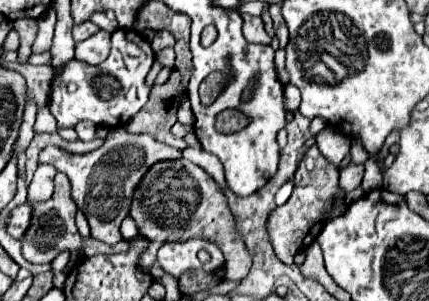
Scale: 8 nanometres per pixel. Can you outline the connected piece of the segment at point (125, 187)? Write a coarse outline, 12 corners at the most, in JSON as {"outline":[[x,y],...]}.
{"outline":[[123,127],[87,155],[46,147],[39,163],[69,177],[91,237],[123,239],[131,193],[179,149]]}

